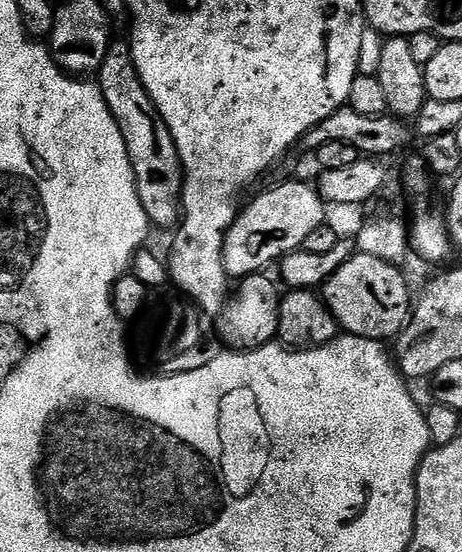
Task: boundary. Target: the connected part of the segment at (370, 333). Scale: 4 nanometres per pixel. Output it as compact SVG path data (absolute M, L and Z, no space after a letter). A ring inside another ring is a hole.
M357 252L332 274L323 287L323 297L326 308L335 316L338 327L344 333L384 343L385 338L396 339L397 335L405 329L405 325L409 323L409 315L415 298L412 293L409 295L409 282L401 269L400 265Z

